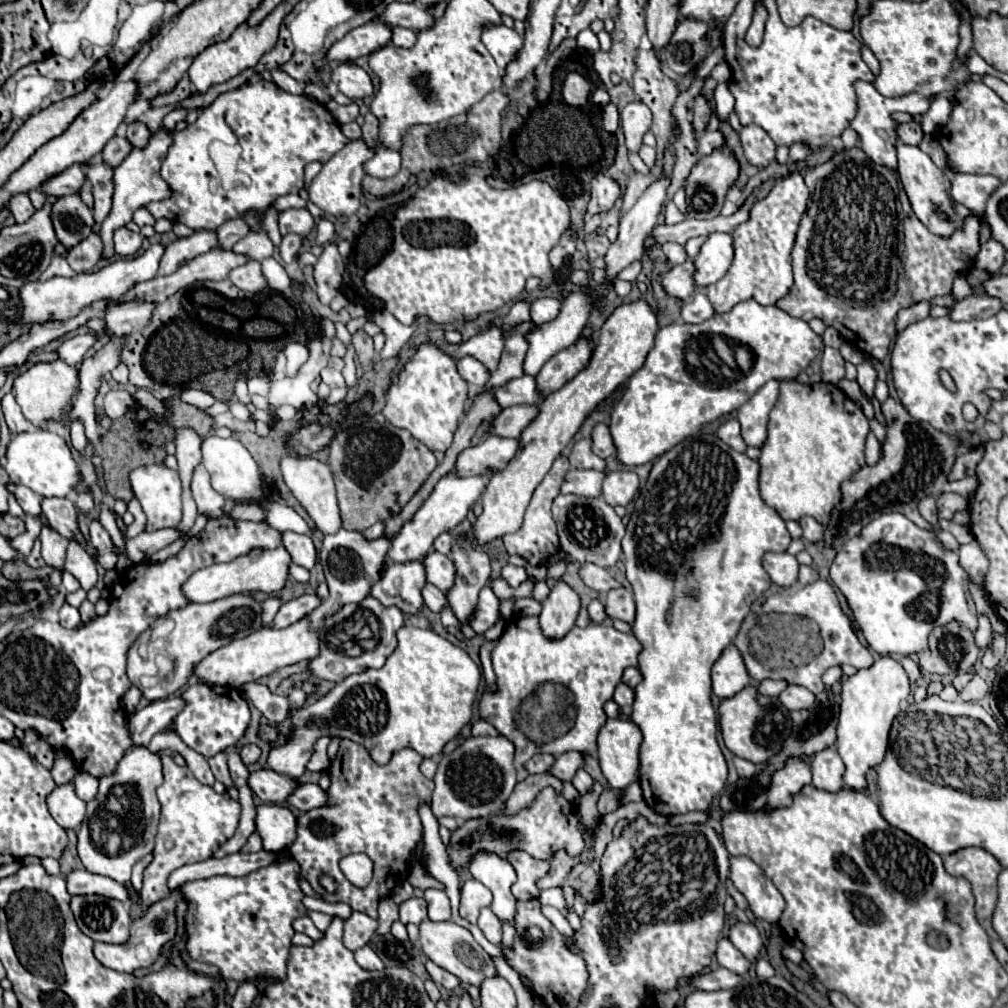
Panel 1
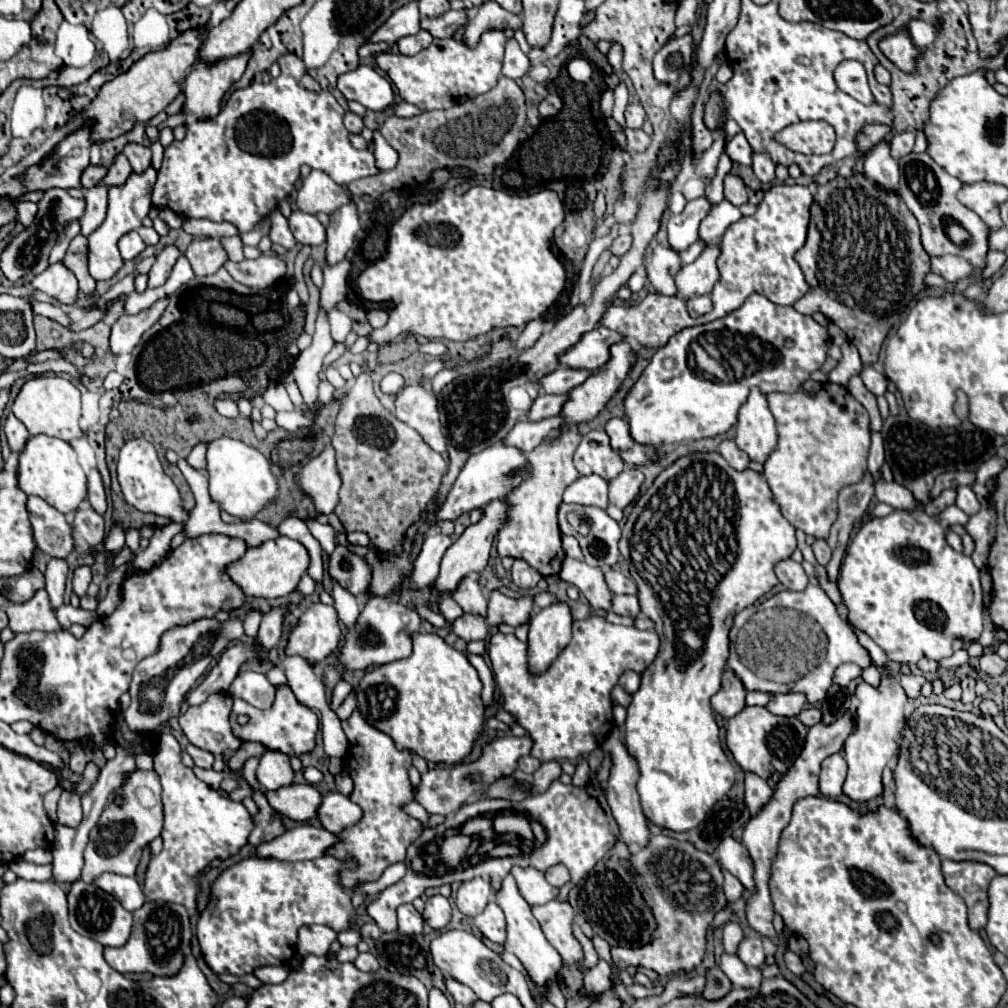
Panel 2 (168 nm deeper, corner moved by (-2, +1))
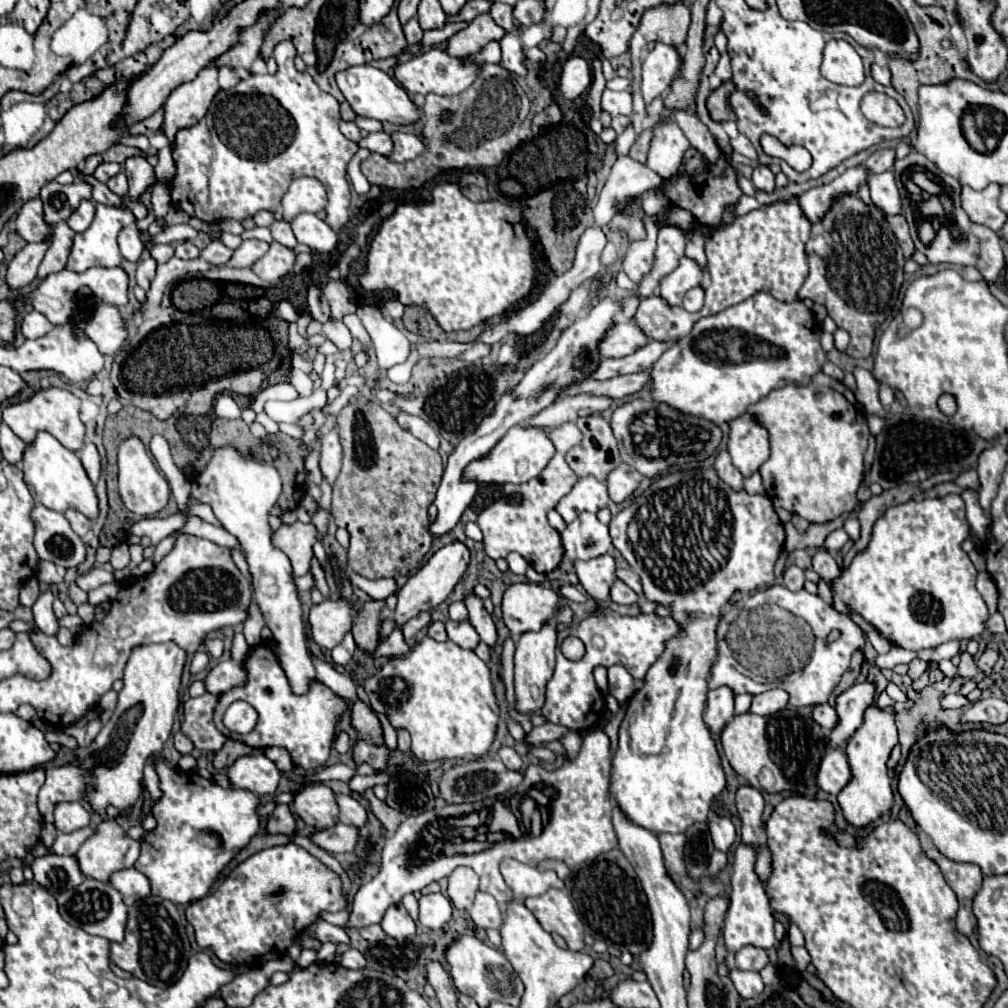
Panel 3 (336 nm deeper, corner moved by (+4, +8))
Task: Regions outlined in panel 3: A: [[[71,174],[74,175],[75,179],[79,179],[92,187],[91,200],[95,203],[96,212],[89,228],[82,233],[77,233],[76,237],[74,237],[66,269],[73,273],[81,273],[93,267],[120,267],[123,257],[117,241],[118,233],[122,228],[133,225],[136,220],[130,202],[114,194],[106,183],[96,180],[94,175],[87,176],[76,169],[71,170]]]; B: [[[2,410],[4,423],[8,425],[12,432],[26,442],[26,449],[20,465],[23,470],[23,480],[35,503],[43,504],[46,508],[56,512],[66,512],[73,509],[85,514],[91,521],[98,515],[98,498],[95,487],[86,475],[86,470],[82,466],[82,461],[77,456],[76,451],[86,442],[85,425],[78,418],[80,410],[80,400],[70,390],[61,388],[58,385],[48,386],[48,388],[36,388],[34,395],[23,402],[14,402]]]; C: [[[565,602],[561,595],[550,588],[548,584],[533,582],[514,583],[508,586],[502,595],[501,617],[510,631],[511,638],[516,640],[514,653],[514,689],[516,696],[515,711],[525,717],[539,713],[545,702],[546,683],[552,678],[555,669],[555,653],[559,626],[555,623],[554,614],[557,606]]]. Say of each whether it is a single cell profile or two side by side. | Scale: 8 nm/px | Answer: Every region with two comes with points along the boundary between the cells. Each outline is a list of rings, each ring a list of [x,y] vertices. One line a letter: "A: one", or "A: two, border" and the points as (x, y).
A: two, border (124, 201), (117, 205), (95, 203)
B: two, border (26, 445), (40, 430), (44, 430), (51, 433), (64, 446), (75, 452)
C: two, border (553, 620), (546, 621), (537, 630), (525, 631), (516, 640)

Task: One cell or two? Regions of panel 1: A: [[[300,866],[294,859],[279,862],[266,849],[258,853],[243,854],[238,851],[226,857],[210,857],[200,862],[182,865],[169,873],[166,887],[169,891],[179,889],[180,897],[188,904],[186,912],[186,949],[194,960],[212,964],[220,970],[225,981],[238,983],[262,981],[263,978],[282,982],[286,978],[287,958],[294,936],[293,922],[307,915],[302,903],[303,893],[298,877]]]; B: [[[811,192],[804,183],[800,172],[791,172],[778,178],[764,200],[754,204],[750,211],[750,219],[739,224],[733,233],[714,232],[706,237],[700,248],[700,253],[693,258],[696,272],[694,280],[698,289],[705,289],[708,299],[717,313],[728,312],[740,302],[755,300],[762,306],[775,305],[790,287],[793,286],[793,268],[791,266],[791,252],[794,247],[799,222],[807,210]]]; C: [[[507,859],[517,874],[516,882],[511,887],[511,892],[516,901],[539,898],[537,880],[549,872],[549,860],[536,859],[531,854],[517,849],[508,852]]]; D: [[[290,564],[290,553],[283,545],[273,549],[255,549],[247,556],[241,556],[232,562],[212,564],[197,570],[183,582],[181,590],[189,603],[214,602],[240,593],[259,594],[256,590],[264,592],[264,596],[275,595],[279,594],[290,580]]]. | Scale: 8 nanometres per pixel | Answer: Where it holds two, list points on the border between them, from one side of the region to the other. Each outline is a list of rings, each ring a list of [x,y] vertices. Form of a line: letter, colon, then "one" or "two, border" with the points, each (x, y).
A: two, border (276, 861), (274, 860), (244, 875), (217, 875), (205, 879), (185, 881), (179, 888)
B: two, border (732, 233), (733, 258), (729, 268), (721, 277), (705, 289)
C: one
D: one

